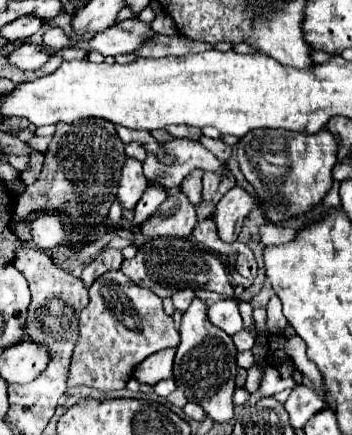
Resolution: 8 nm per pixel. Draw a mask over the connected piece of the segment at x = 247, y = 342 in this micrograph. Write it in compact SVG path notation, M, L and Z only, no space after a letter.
M241 329L239 333L233 335L233 343L235 343L237 351L247 351L255 345L255 337L257 337L257 329L255 329L255 333L249 333L249 331Z

